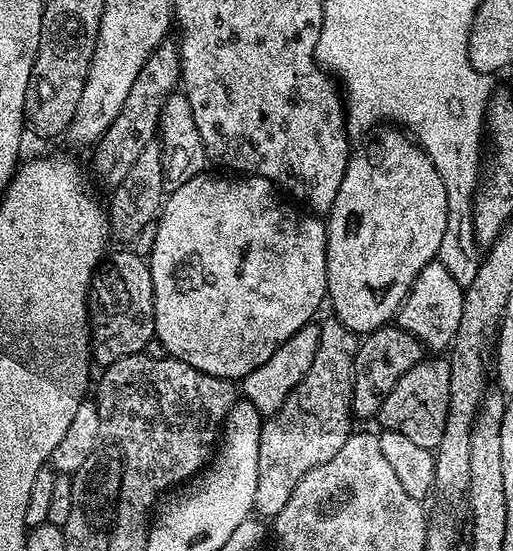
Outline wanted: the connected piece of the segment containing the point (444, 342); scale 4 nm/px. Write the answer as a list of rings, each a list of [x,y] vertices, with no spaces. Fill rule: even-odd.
[[[433,259],[426,267],[422,267],[406,299],[400,304],[398,324],[400,328],[410,331],[410,335],[417,337],[425,350],[447,350],[456,338],[458,323],[462,323],[463,302],[464,289],[454,281],[454,276],[450,275],[442,262]]]

